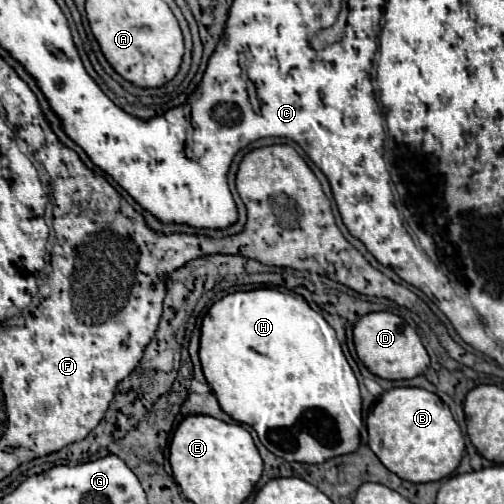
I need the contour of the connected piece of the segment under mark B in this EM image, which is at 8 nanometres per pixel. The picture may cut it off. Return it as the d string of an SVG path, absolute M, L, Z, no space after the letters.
M395 387L377 397L375 407L367 415L369 447L379 457L379 461L395 475L409 483L429 483L449 477L461 463L465 441L459 425L453 421L449 407L431 391L419 387Z

